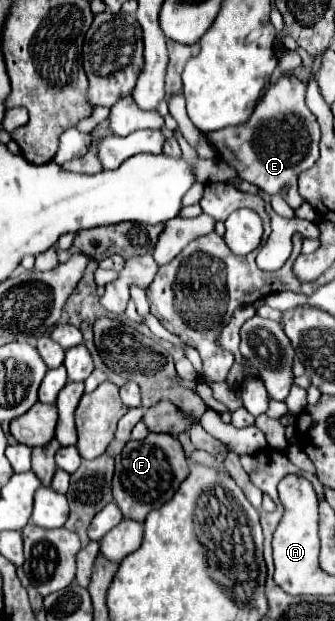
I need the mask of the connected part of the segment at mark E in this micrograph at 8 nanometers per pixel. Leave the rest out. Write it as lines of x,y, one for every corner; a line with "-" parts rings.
280,76
258,102
246,124
208,134
220,160
236,168
242,180
252,182
266,194
282,192
288,206
294,210
304,204
304,198
298,194
298,164
308,162
308,146
316,146
318,134
318,122
304,102
304,92
306,84
296,76

